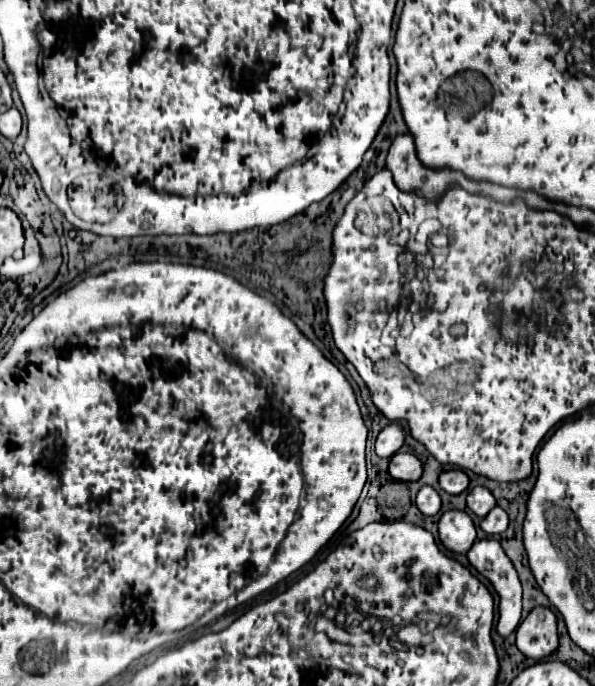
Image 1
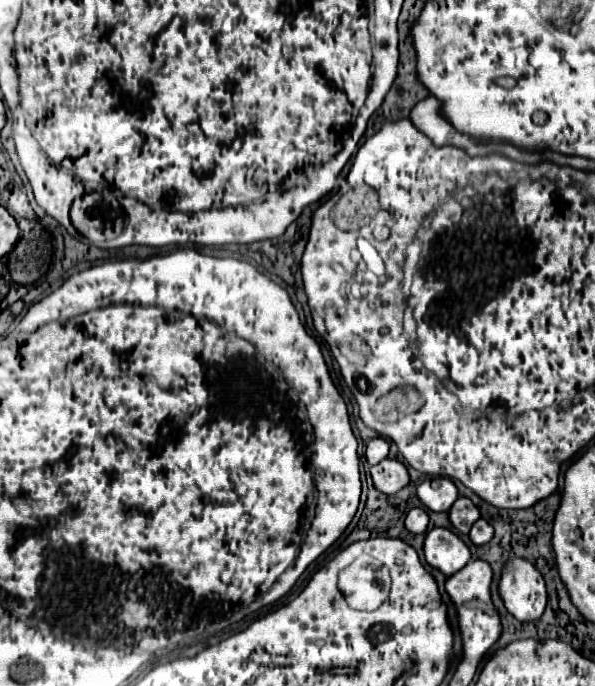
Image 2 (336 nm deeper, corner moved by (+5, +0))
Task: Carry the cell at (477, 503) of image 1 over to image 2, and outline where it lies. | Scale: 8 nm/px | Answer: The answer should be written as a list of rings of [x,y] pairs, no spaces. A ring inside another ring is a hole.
[[[465,496],[457,498],[455,504],[453,504],[451,510],[449,510],[449,520],[451,520],[451,524],[453,524],[461,534],[469,534],[473,522],[479,520],[479,516],[481,516],[481,514],[479,514],[477,506],[475,506],[469,498],[465,498]]]

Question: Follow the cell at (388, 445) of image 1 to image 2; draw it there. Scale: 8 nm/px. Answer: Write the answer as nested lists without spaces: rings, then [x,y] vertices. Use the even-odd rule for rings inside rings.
[[[373,438],[367,442],[367,450],[365,450],[365,458],[367,462],[373,466],[373,464],[379,464],[381,460],[385,460],[389,454],[389,444],[387,440],[383,438]]]

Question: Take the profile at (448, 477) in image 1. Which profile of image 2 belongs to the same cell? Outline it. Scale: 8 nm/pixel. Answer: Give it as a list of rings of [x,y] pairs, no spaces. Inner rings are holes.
[[[431,478],[417,488],[417,498],[433,512],[449,512],[457,496],[457,488],[449,478]]]

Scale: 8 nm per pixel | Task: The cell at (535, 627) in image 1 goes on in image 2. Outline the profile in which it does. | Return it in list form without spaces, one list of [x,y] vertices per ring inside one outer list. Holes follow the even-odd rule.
[[[509,560],[501,570],[499,596],[517,620],[537,620],[547,604],[545,580],[529,560]]]

